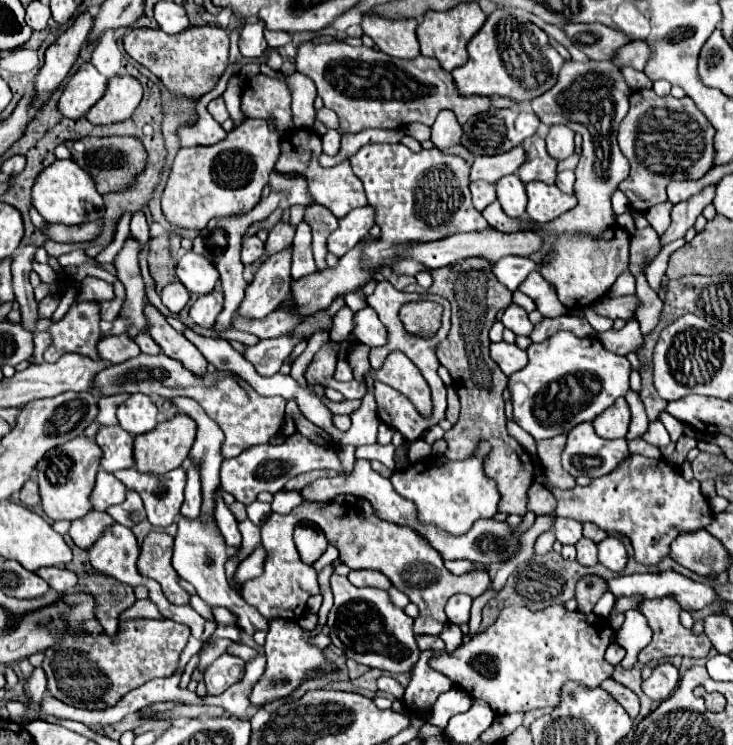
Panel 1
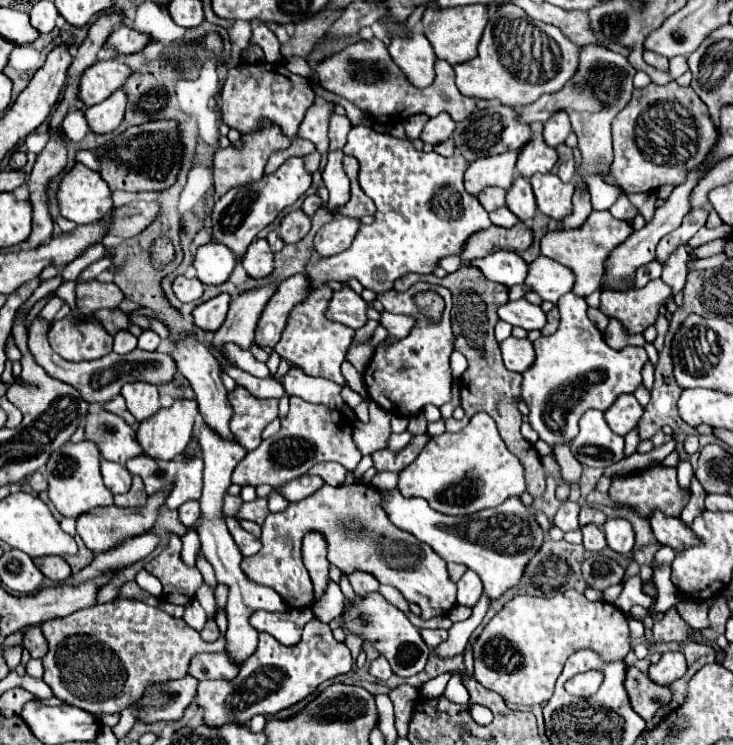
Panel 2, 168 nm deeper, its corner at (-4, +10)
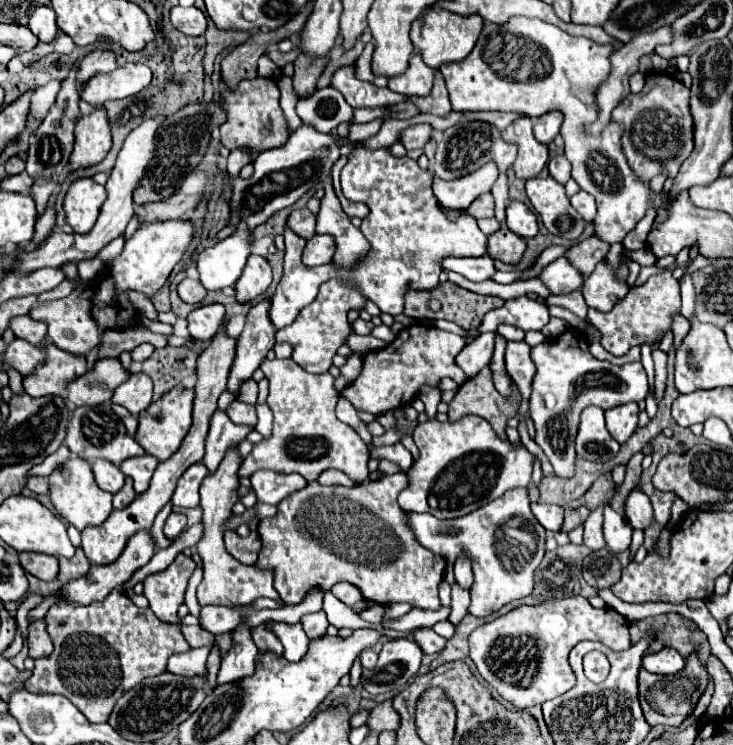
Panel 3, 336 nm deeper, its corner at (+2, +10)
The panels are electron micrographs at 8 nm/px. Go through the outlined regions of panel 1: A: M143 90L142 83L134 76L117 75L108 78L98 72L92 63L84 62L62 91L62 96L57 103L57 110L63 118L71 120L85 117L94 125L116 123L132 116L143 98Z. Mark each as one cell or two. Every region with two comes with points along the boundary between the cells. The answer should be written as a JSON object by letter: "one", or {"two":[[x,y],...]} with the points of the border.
{"A":{"two":[[109,78],[103,93],[90,107],[85,116]]}}

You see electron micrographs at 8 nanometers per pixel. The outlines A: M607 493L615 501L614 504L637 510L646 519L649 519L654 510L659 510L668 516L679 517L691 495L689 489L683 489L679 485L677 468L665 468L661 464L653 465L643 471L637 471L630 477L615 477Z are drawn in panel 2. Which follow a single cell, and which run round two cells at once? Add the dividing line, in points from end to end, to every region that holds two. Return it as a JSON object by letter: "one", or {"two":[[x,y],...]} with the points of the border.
{"A":"one"}

